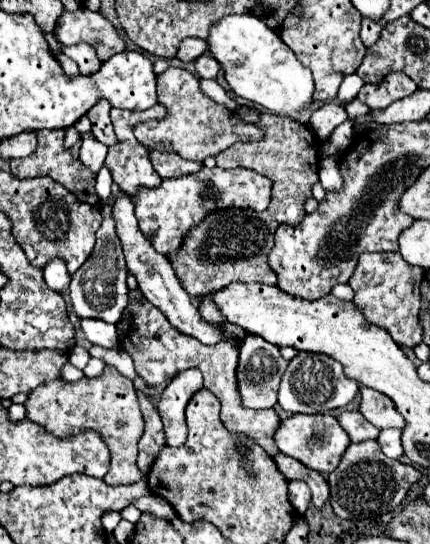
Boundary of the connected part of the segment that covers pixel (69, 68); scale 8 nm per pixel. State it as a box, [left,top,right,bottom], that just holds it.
[56,55,80,77]

